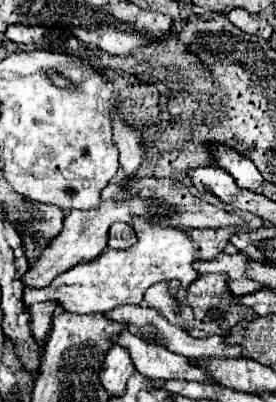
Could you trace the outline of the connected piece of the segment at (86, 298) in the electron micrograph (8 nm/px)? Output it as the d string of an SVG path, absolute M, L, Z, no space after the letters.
M134 218L134 230L138 242L130 250L108 248L102 256L88 264L78 264L76 268L60 274L46 288L24 288L24 308L28 310L36 302L56 302L62 310L76 314L104 314L122 304L140 304L144 292L156 282L180 280L182 288L188 288L196 278L194 272L194 242L178 228L166 224L152 224Z

